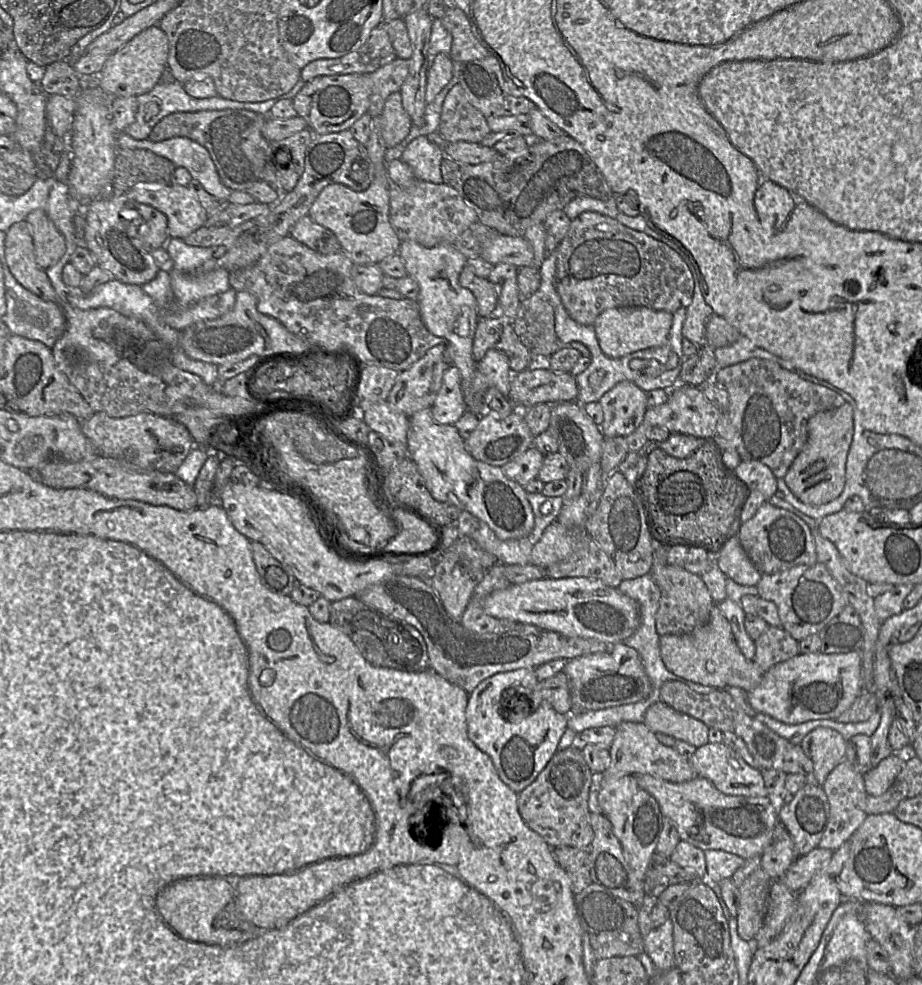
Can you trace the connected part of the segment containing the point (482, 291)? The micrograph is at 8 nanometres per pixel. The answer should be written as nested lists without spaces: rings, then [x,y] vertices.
[[[466,265],[459,275],[459,283],[473,293],[477,302],[477,313],[480,318],[497,314],[497,292],[488,279],[478,277]]]

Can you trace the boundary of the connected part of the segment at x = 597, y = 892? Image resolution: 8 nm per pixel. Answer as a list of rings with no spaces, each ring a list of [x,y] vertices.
[[[590,883],[580,893],[575,894],[574,902],[582,931],[589,937],[596,960],[618,956],[637,956],[644,952],[638,925],[638,907],[594,883]]]

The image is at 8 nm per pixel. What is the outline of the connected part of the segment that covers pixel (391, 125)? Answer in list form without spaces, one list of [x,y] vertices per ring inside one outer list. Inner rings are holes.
[[[399,91],[392,93],[383,108],[381,135],[385,146],[390,149],[400,144],[409,134],[413,123],[402,105]]]

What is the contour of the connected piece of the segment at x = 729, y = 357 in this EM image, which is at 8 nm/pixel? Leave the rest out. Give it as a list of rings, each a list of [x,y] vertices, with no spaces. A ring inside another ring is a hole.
[[[740,336],[731,345],[715,348],[714,353],[716,358],[717,371],[726,366],[736,364],[738,362],[742,362],[750,358],[761,358],[774,361],[781,367],[795,373],[799,377],[814,384],[824,386],[842,396],[840,394],[840,392],[842,392],[841,389],[838,389],[837,387],[825,380],[821,380],[819,378],[804,373],[802,370],[796,368],[789,361],[784,360],[783,358],[772,354],[769,351],[758,347],[744,336]]]

